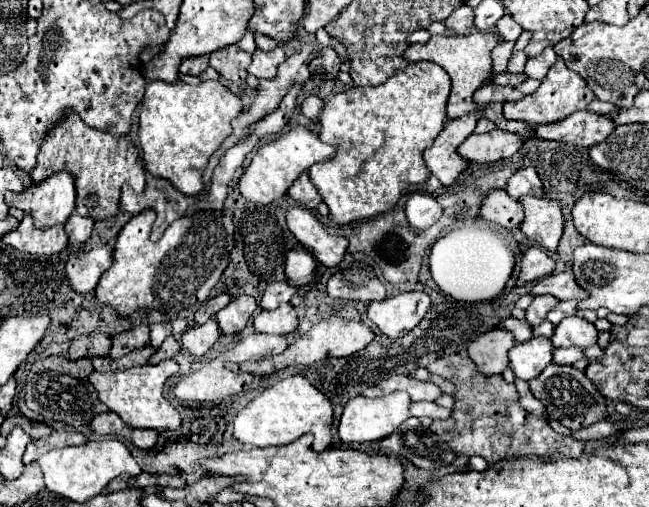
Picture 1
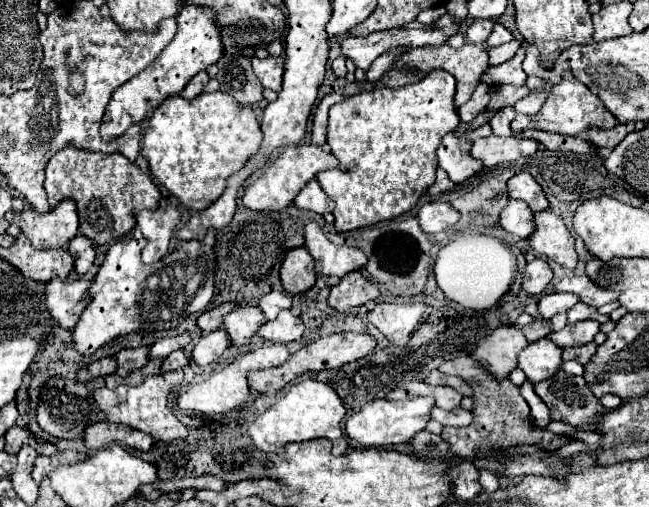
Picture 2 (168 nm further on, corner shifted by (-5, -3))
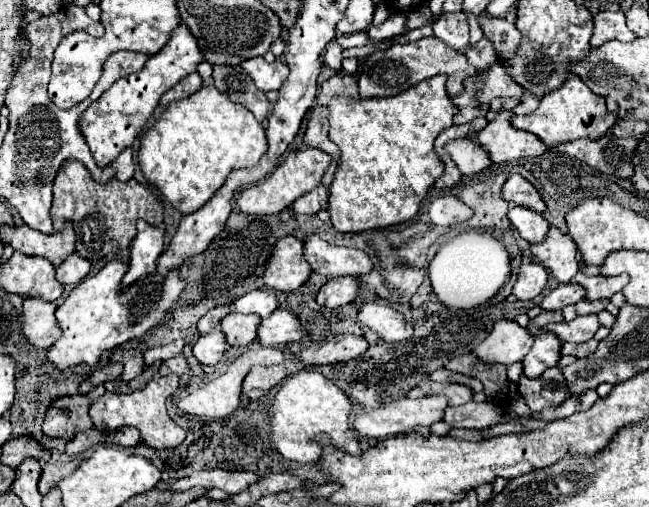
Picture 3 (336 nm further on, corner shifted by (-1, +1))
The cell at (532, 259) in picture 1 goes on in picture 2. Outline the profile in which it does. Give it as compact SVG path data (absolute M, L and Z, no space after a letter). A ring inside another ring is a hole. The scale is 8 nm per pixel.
M533 258L527 262L525 266L525 276L523 276L523 290L531 296L541 294L545 290L545 286L551 282L553 278L553 270L547 264L547 260L543 258Z

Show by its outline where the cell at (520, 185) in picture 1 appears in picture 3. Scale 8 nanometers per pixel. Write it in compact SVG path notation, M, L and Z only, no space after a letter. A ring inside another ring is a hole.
M513 174L505 186L503 186L503 200L515 206L525 206L533 212L545 212L545 204L539 196L539 192L533 188L531 182L527 182L523 176Z

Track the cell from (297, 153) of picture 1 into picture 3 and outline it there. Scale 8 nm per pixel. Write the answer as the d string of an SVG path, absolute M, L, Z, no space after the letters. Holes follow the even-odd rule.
M309 148L297 150L297 152L289 154L261 184L255 184L255 186L243 190L237 198L237 206L243 214L253 214L253 216L279 214L287 206L291 206L299 196L305 196L307 192L315 190L321 184L323 174L329 164L331 164L331 156L321 150L309 150Z

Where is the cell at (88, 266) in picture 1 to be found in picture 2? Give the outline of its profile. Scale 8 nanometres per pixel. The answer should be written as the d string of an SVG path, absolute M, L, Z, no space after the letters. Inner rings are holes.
M81 278L51 280L47 284L47 308L63 328L73 328L85 306L91 302L89 286L91 280Z

